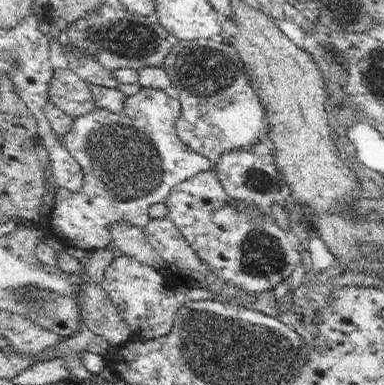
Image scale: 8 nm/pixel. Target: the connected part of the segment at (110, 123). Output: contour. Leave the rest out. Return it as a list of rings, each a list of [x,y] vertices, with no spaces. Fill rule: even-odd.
[[[141,88],[124,101],[122,113],[112,113],[104,107],[97,107],[90,115],[75,119],[69,133],[64,136],[63,147],[79,164],[82,171],[82,185],[78,191],[60,188],[55,191],[55,200],[50,216],[50,233],[64,245],[84,252],[103,247],[113,241],[112,227],[125,223],[129,227],[144,229],[149,222],[148,209],[154,203],[164,202],[172,188],[188,181],[202,171],[213,170],[212,161],[190,148],[178,135],[178,121],[182,117],[180,99],[168,97],[164,91]]]

